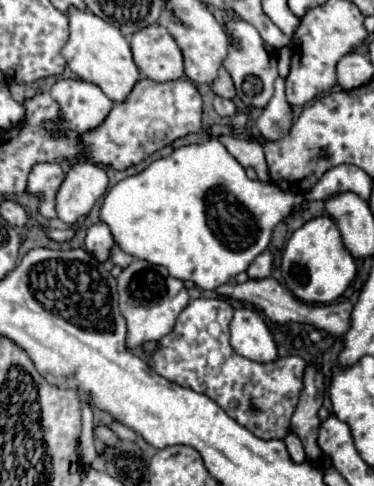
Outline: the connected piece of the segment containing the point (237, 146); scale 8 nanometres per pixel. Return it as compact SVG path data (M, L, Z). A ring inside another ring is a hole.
M220 136L220 142L228 148L228 152L232 156L236 156L236 160L240 160L240 164L244 168L252 166L258 172L258 178L262 182L268 182L270 180L268 166L266 166L266 160L264 160L262 144L256 144L250 138L244 138L244 136L232 136L232 138Z

